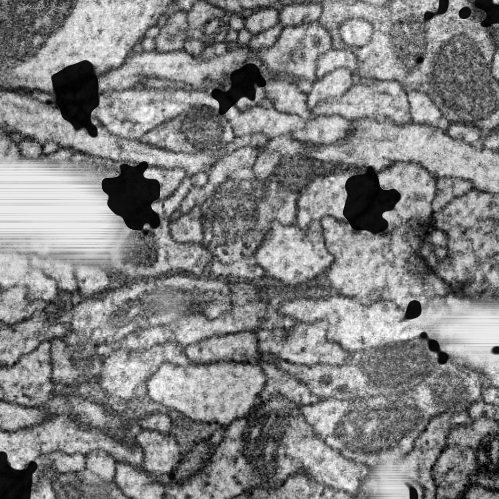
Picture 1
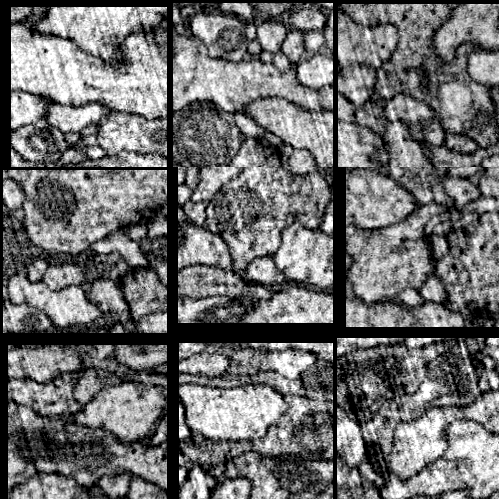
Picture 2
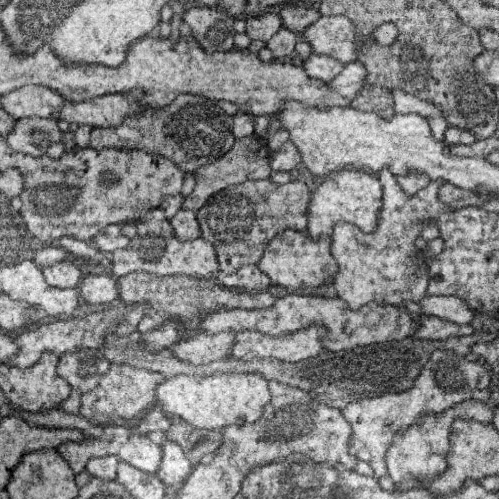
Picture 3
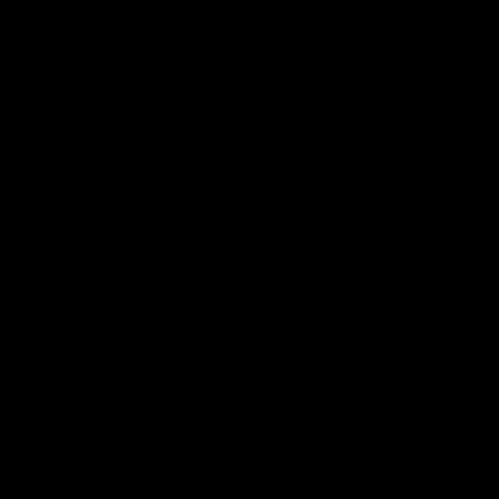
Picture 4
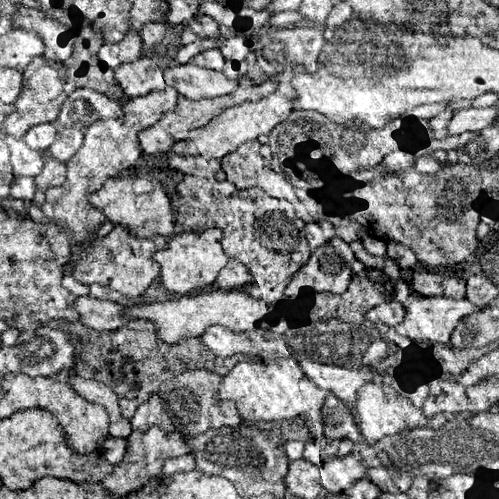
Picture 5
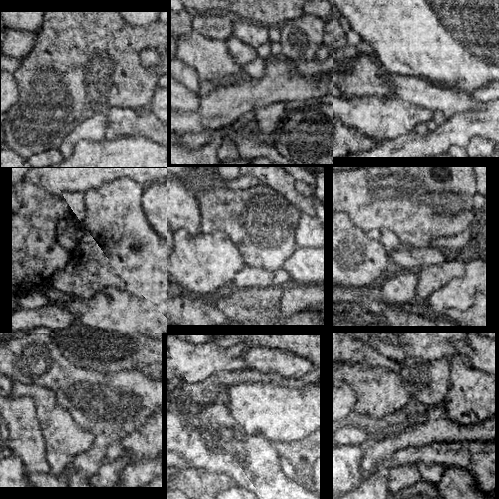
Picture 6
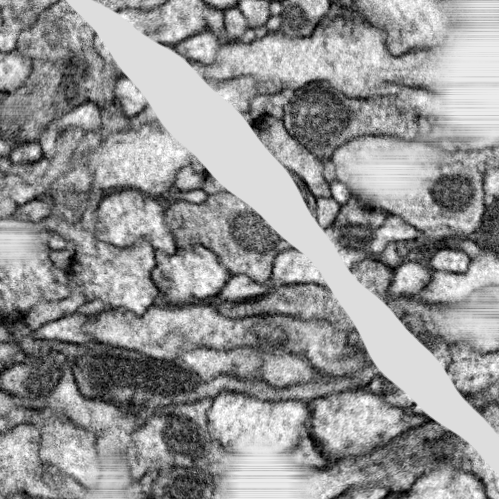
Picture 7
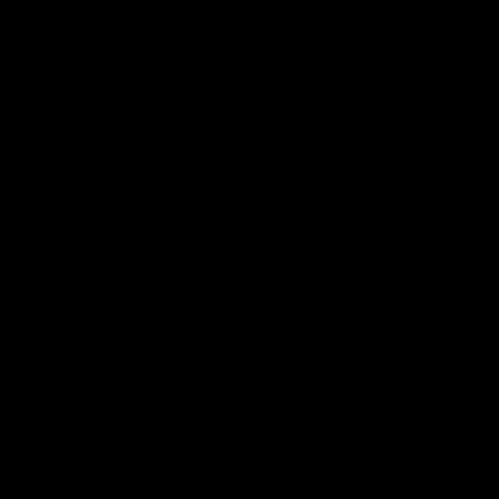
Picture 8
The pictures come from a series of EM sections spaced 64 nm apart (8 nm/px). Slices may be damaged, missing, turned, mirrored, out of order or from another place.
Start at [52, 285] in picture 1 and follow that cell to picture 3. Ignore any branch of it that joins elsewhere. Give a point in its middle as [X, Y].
[24, 281]

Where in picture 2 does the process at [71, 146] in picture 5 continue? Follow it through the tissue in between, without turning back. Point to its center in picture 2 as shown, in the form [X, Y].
[446, 162]

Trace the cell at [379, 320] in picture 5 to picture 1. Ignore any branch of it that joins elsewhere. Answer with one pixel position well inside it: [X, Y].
[92, 281]

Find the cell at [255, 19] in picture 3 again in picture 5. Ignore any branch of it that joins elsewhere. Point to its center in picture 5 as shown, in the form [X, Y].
[234, 50]

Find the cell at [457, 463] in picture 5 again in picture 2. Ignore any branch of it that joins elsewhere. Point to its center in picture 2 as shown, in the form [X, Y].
[55, 445]

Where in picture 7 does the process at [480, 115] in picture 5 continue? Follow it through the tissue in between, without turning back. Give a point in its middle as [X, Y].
[423, 103]

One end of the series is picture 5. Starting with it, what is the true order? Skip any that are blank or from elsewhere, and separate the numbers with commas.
5, 2, 7, 3, 6, 1

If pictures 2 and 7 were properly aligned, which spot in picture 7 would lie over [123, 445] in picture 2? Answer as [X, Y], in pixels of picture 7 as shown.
[353, 462]

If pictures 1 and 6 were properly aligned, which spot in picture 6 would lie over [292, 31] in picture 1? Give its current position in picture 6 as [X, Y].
[219, 42]

